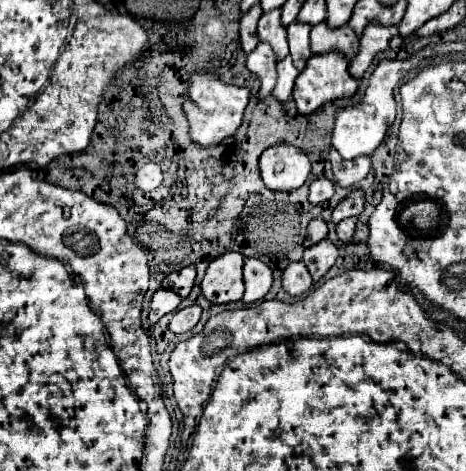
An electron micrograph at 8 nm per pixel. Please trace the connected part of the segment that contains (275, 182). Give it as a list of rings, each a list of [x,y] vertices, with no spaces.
[[[294,145],[268,147],[260,157],[262,181],[274,191],[292,191],[304,185],[310,175],[308,155]]]

